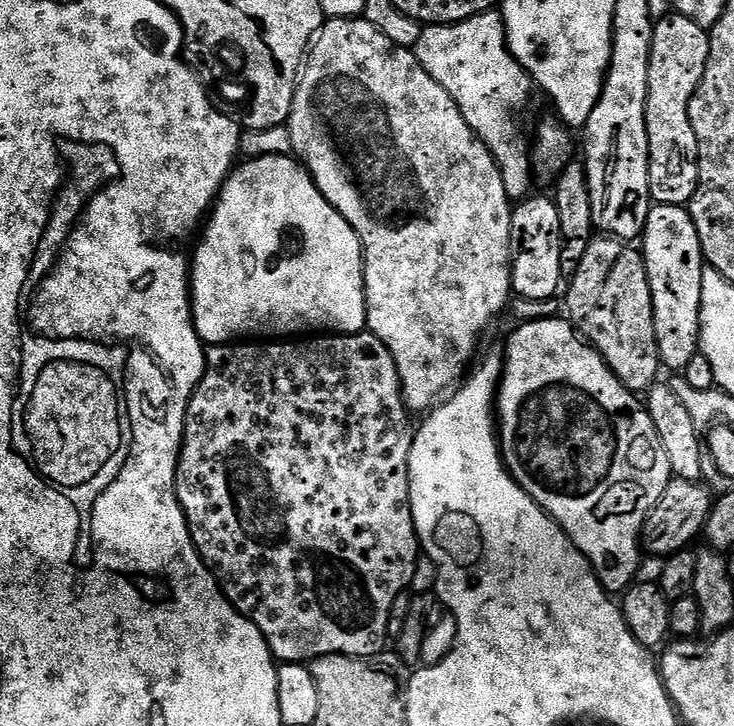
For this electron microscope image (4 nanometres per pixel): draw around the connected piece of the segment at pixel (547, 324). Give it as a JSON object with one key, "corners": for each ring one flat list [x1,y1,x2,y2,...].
{"corners":[[567,319,561,320,532,320,524,324,508,340,508,353,502,356,502,375,496,398,495,415,498,417,498,439,500,442,500,456,508,472,534,502,544,512,555,520,556,525,566,532,575,546,592,566,592,571,600,579,600,584,609,594,623,594,632,587,636,572,639,570,642,559,642,533,644,523,650,510,662,498,669,480,673,479,670,462,664,460,664,451,656,439,654,422,648,420,647,407,641,397,635,392,626,390,622,382,608,368,608,363,596,352,591,344,585,342,578,335,575,327]]}

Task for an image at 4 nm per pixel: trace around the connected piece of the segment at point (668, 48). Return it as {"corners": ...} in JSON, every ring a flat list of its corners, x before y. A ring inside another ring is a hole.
{"corners":[[669,14,665,20,657,19,655,25,656,29,650,50,650,74,648,75,648,97,646,98,650,194,656,204,684,206,692,199,700,177,700,151,694,134,694,126,690,126,688,111,690,110,690,98,694,98,694,94,702,82,702,74,706,70,710,42,706,29,690,22,690,18]]}

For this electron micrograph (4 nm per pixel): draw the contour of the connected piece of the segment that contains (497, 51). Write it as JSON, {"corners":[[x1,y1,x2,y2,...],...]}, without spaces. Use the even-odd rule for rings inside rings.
{"corners":[[493,10,457,24,430,24,416,40,414,51,422,70,454,98,462,118,488,148,500,167,509,201,519,202,533,191,532,157,529,137,524,137,516,115,528,104,534,85,527,70,512,57,504,18]]}

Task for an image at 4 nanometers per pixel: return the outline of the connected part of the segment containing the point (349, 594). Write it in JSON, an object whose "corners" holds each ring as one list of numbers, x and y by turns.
{"corners":[[367,330,351,334,312,334,307,338,292,338,287,342,229,342,214,344,207,349,204,357,204,376,200,384,188,400,188,409,184,419,184,442,180,445,180,460,176,463,176,497,184,511,188,529,196,552,208,567,212,577,220,585,226,599,239,610,266,638,268,648,273,657,280,662,311,662,319,656,375,656,385,647,384,639,388,636,388,623,392,620,392,607,396,599,411,585,414,578,414,566,422,554,420,539,416,536,416,527,410,506,410,482,408,481,408,459,412,449,414,424,411,424,410,413,404,406,404,397,400,395,400,379,398,366,394,366,394,358,390,350,378,337]]}

